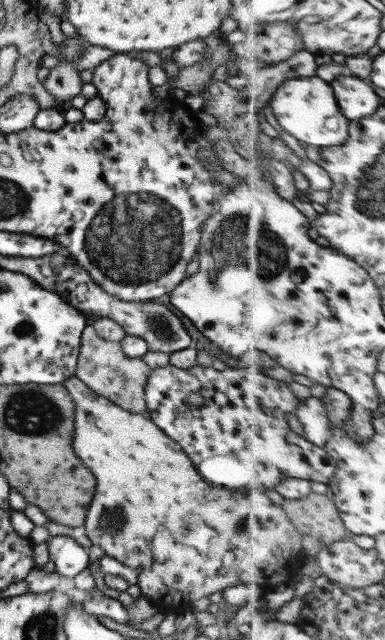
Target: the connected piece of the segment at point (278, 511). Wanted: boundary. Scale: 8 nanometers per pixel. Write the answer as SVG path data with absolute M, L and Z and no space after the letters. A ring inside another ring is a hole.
M75 375L66 378L62 383L62 386L68 392L68 396L74 403L74 411L72 411L72 419L74 419L74 439L72 439L72 449L76 451L76 455L80 457L80 461L92 471L92 475L96 477L96 495L92 497L92 503L90 503L90 509L87 509L84 519L84 528L86 531L85 536L91 541L91 545L98 545L100 549L104 550L104 555L112 557L136 571L137 586L140 593L147 599L157 604L159 609L168 607L171 605L172 611L179 612L180 607L184 607L186 603L184 601L192 601L200 599L200 597L208 597L216 591L222 591L225 587L235 586L238 584L248 585L260 585L262 588L268 588L266 584L266 575L264 571L260 569L266 569L268 565L278 565L274 571L278 575L282 575L282 571L286 573L288 579L284 579L286 583L280 583L280 585L291 585L294 581L294 576L290 573L299 573L302 568L302 557L304 555L304 547L302 547L302 533L296 529L291 517L287 514L287 511L281 506L280 500L276 498L274 494L270 494L260 489L252 489L252 491L236 491L233 488L220 489L217 487L210 487L202 481L200 474L194 469L190 459L186 456L186 453L182 451L182 448L178 443L168 438L146 415L134 414L116 406L103 396L98 395L96 392L92 392L84 383L82 383ZM118 507L126 507L126 509L120 509L120 513L128 513L130 521L122 521L122 515L116 513Z

